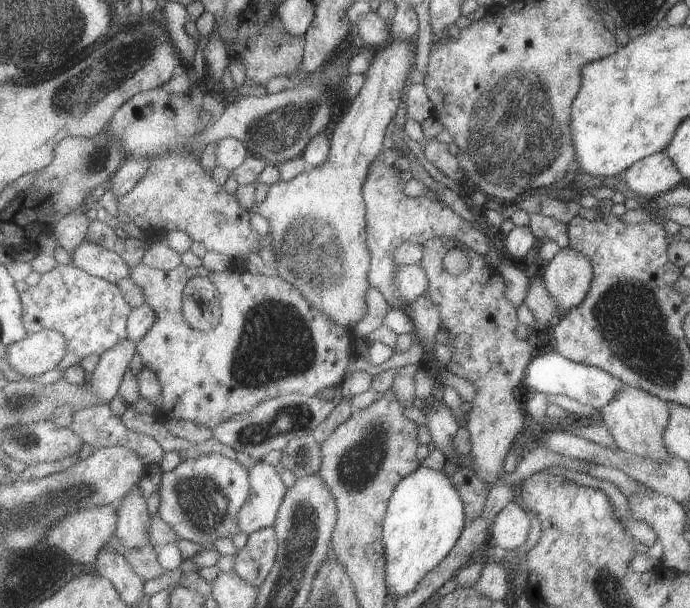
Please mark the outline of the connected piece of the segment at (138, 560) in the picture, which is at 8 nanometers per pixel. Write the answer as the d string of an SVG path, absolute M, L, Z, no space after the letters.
M112 538L107 545L122 552L133 565L137 574L146 582L151 579L158 579L166 573L166 568L159 562L158 549L154 544L147 545L143 549L130 549L117 538Z

